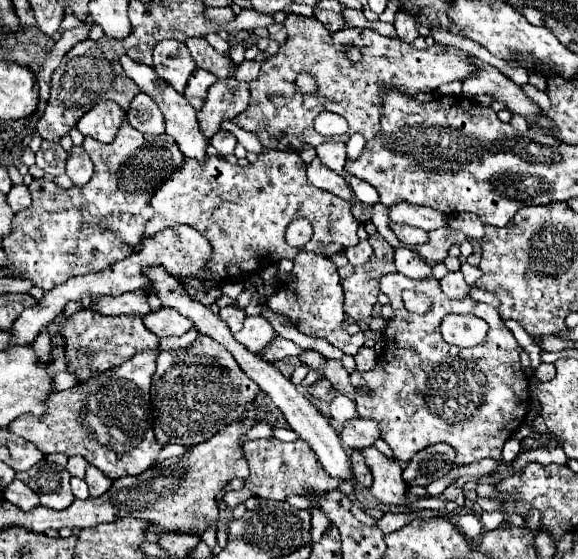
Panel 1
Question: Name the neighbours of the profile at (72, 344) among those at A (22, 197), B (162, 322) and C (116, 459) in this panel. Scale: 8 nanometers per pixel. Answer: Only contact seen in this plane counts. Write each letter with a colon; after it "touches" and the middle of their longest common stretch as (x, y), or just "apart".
A: apart
B: touches (149, 329)
C: touches (94, 373)

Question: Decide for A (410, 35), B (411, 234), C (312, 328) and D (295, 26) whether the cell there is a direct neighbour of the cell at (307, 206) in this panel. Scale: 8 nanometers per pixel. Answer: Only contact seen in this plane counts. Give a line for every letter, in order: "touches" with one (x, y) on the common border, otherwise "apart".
A: apart
B: apart
C: touches (316, 253)
D: touches (282, 150)

